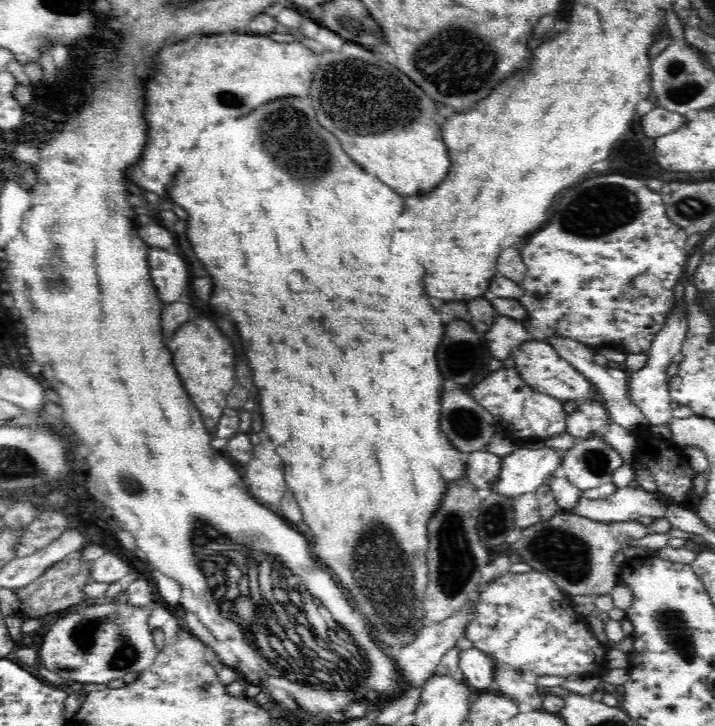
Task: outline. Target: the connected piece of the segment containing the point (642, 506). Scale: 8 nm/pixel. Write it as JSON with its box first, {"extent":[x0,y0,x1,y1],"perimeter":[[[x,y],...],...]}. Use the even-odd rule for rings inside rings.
{"extent":[571,486,670,522],"perimeter":[[[626,486],[604,499],[581,498],[571,512],[596,522],[636,521],[640,516],[660,519],[670,508],[653,489]]]}

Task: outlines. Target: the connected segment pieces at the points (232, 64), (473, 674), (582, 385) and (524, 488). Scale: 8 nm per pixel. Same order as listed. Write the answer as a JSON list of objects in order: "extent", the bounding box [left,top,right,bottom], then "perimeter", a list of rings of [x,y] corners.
[{"extent":[126,34,320,194],"perimeter":[[[220,34],[220,36],[206,36],[200,40],[188,40],[184,44],[168,46],[158,54],[158,60],[160,64],[156,76],[150,78],[146,86],[144,117],[148,125],[146,133],[149,139],[146,140],[140,160],[134,166],[126,168],[126,178],[143,190],[162,194],[166,192],[166,186],[176,178],[174,172],[180,172],[182,150],[192,150],[196,146],[194,138],[200,132],[204,132],[210,124],[242,118],[274,98],[278,100],[284,96],[308,96],[320,56],[306,46],[302,46],[297,40],[292,44],[278,44],[268,36]]]},{"extent":[459,647,496,689],"perimeter":[[[476,647],[460,651],[459,667],[464,674],[464,681],[477,689],[489,688],[496,673],[496,660]]]},{"extent":[514,341,599,406],"perimeter":[[[524,341],[516,348],[514,358],[516,371],[526,381],[526,384],[536,391],[556,397],[562,401],[562,404],[567,401],[574,401],[577,406],[580,406],[583,402],[598,400],[599,398],[597,390],[585,375],[578,372],[570,365],[570,362],[560,357],[547,341]]]},{"extent":[493,445,562,497],"perimeter":[[[524,445],[502,457],[502,468],[493,489],[509,497],[535,493],[546,478],[559,473],[562,458],[562,451],[546,446],[529,449]]]}]

